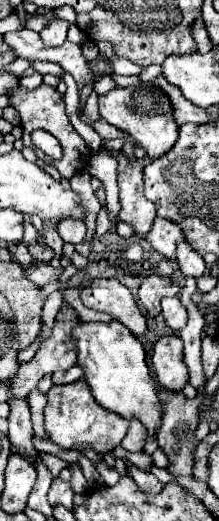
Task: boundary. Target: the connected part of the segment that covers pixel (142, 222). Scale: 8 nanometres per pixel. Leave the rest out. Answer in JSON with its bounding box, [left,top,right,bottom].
[101,145,155,237]

